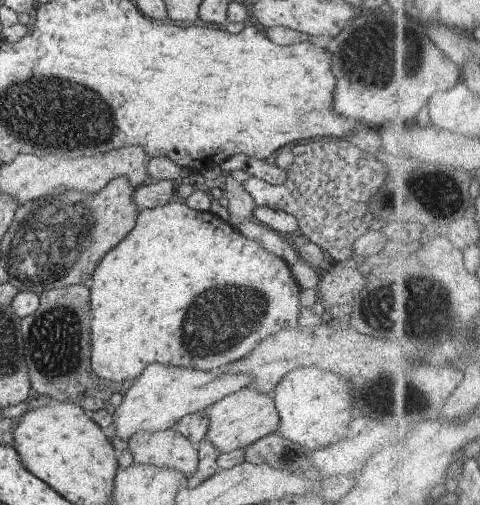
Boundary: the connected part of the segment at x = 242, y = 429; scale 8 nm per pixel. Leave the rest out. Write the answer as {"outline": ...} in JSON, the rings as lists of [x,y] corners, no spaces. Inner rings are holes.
{"outline":[[[246,388],[210,405],[206,409],[210,425],[208,425],[208,435],[205,439],[209,440],[222,454],[245,449],[263,437],[274,435],[278,429],[280,417],[278,417],[272,396],[272,393],[258,393],[254,389]]]}

